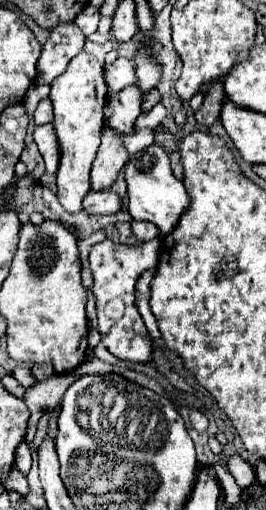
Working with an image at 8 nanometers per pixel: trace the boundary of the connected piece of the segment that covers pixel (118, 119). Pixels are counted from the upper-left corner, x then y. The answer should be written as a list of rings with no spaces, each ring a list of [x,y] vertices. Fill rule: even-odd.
[[[128,86],[122,92],[110,94],[108,104],[106,104],[106,126],[116,130],[118,134],[126,136],[134,132],[134,122],[140,116],[140,88],[138,86]]]

